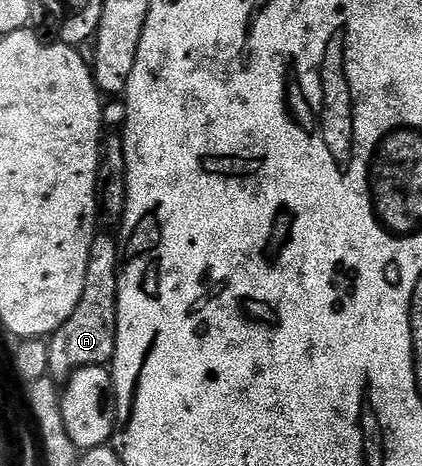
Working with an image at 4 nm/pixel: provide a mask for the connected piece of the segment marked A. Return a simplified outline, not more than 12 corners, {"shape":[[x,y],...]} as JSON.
{"shape":[[94,234],[83,297],[53,332],[49,375],[112,364],[116,238]]}

